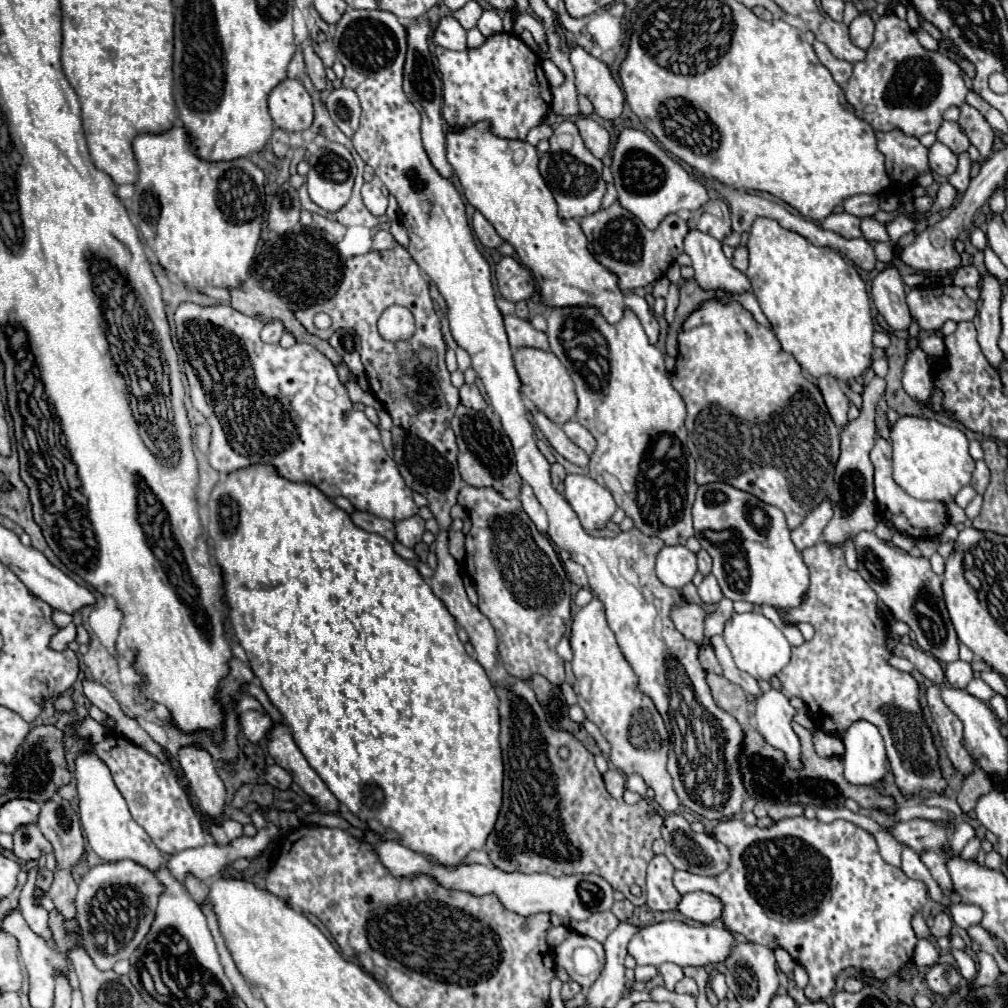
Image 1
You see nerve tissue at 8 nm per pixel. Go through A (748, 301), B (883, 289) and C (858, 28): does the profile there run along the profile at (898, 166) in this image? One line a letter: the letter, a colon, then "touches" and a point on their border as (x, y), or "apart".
A: apart
B: apart
C: apart

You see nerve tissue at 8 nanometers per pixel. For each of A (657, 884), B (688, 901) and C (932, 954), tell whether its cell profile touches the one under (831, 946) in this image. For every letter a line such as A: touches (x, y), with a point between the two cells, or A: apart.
A: touches (674, 886)
B: touches (711, 894)
C: touches (914, 950)

